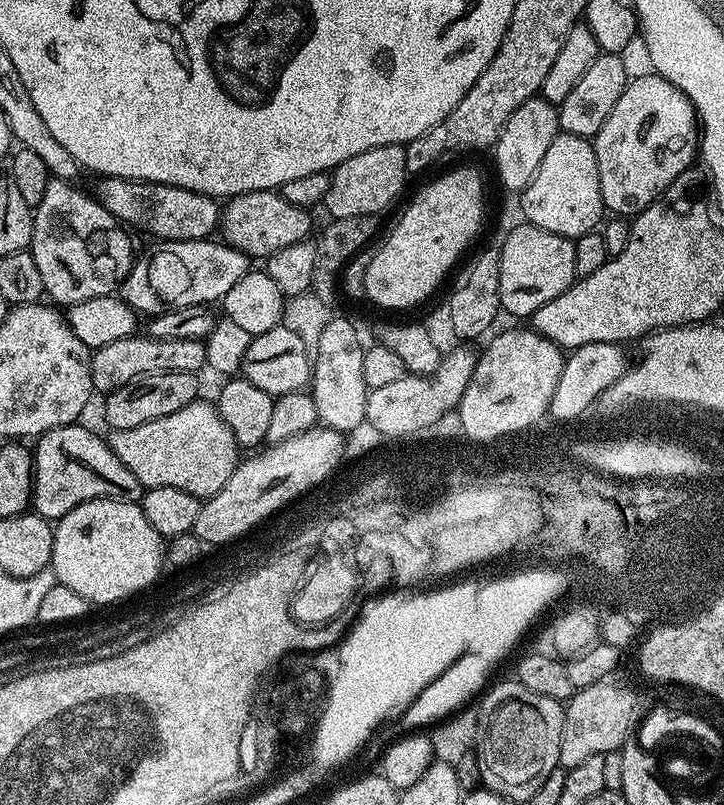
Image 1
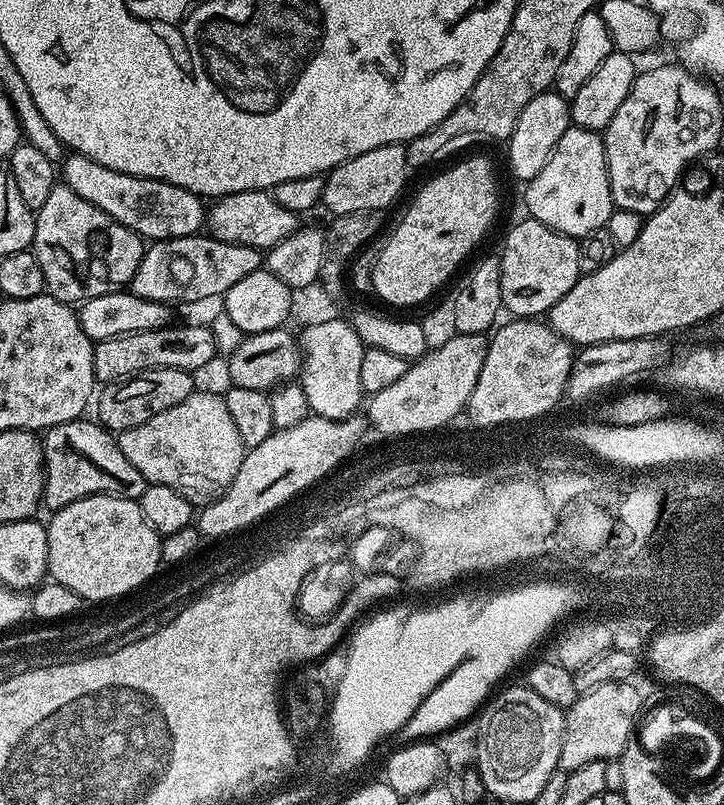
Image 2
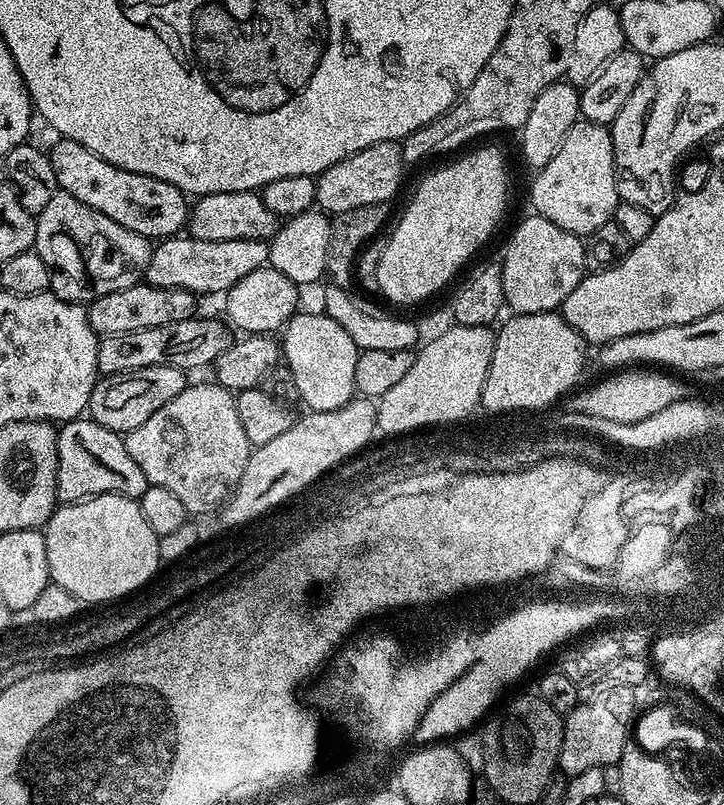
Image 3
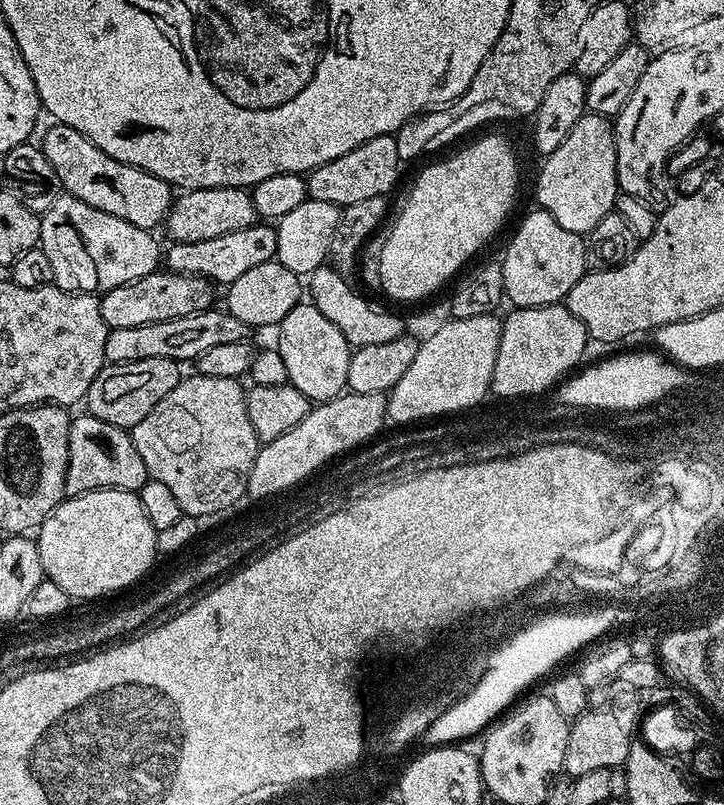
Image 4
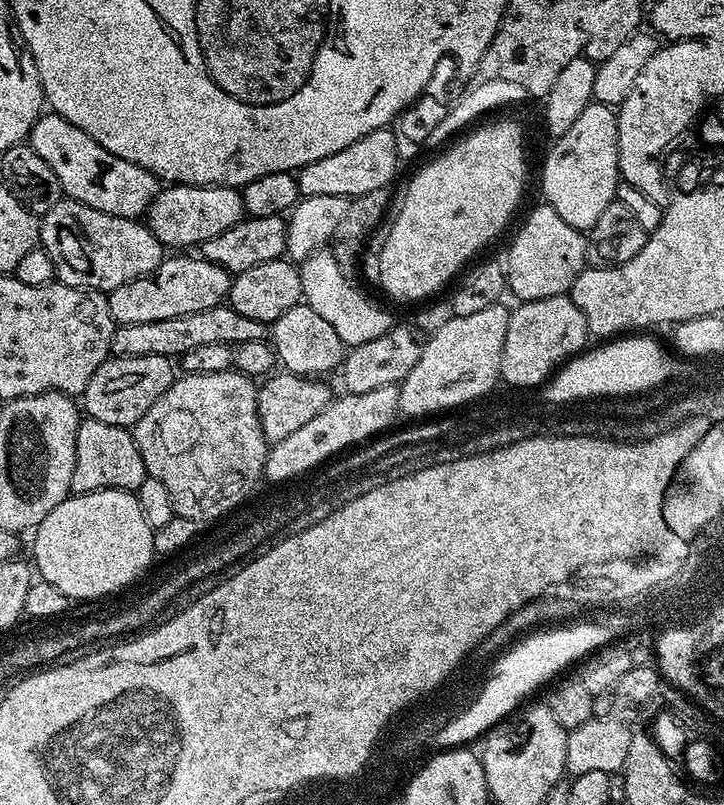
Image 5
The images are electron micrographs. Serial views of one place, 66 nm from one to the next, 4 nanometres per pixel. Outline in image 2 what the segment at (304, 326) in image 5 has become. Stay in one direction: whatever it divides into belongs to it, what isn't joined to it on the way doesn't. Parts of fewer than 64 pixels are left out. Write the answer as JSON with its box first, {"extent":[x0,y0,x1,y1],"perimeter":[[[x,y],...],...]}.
{"extent":[298,318,366,419],"perimeter":[[[339,318],[330,322],[320,322],[303,329],[304,337],[298,340],[302,353],[302,371],[298,381],[305,390],[309,409],[317,416],[326,419],[346,419],[357,411],[360,399],[365,395],[362,390],[362,354],[366,347],[360,340],[353,325]]]}

